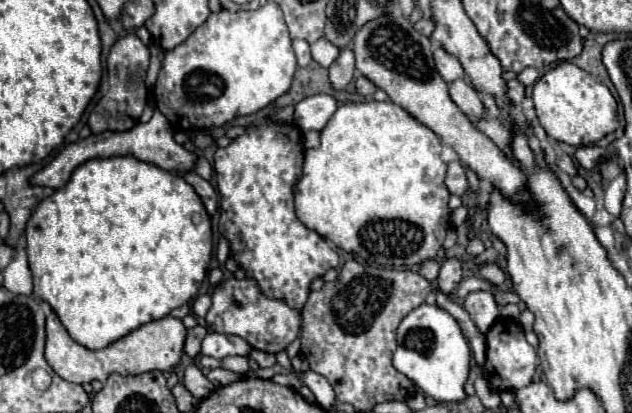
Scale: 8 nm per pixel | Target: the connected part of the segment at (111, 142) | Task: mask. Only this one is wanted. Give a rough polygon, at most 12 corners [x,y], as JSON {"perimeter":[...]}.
{"perimeter":[[155,110],[147,124],[67,144],[31,186],[63,188],[79,164],[133,156],[187,172],[195,154]]}

